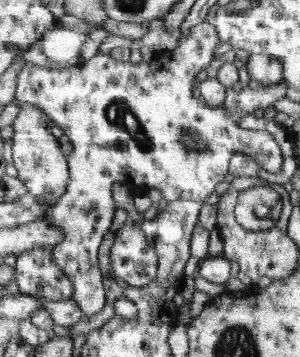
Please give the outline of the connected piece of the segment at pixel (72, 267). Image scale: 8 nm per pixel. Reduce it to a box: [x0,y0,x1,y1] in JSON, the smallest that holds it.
[16,22,284,319]

